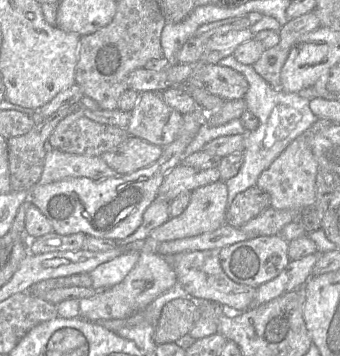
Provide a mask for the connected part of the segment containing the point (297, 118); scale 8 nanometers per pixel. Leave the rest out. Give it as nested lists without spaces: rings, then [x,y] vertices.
[[[233,55],[221,59],[218,64],[232,68],[246,78],[248,90],[243,99],[246,102],[247,110],[259,120],[257,129],[246,132],[243,162],[239,172],[225,182],[229,207],[237,194],[256,185],[260,174],[273,163],[294,139],[307,131],[318,120],[318,117],[310,109],[311,98],[301,96],[298,93],[284,92],[281,88],[271,87],[255,71],[252,65],[238,62]]]

